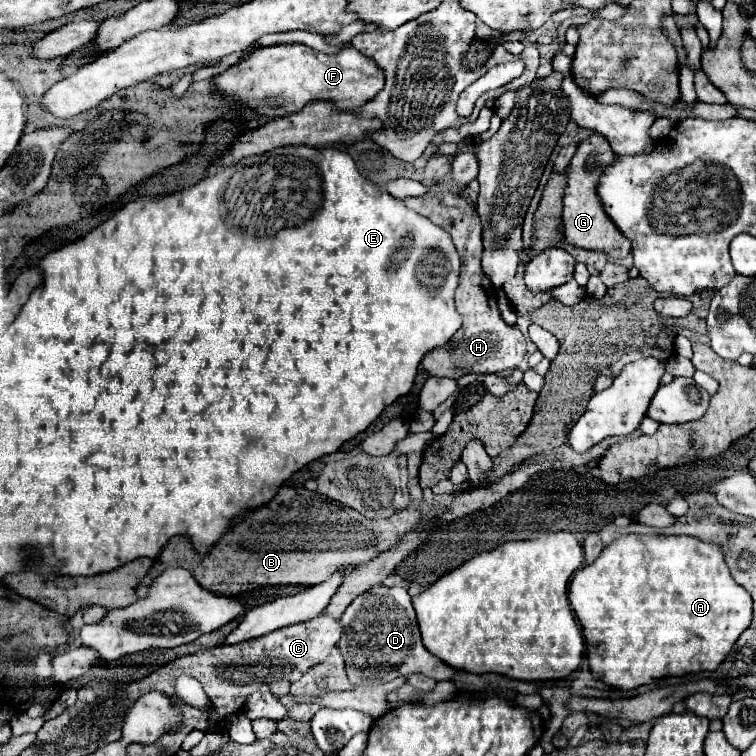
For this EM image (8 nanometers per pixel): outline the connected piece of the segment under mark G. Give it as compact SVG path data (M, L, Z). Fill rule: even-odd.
M591 134L587 140L583 140L577 146L577 152L569 164L567 172L567 188L565 188L565 198L563 198L563 234L565 242L583 250L599 250L607 256L613 258L625 258L631 252L629 240L615 228L615 224L609 220L609 216L603 212L603 206L597 198L595 184L597 184L597 174L603 172L613 160L615 152L611 150L609 142L603 136Z

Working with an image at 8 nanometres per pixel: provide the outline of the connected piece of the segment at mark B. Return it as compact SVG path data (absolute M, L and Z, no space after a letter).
M409 452L407 456L411 504L409 508L395 512L391 518L367 520L353 508L333 502L323 494L311 492L307 488L295 490L285 486L269 504L261 506L261 510L253 510L241 518L205 558L193 550L189 540L171 538L171 542L165 546L149 570L147 578L137 586L137 596L145 598L155 576L161 576L161 572L167 570L173 562L189 562L189 572L197 578L197 582L205 590L219 594L241 594L261 586L313 586L321 580L327 580L333 572L337 572L337 568L351 572L353 568L367 564L369 560L377 558L377 554L391 550L399 540L403 540L405 534L423 530L425 526L425 518L421 516L421 486L417 482L423 454Z

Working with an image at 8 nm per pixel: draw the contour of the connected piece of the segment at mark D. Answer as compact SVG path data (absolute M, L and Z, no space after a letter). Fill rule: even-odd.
M375 586L351 602L351 636L339 640L341 656L351 658L355 666L401 666L403 674L425 674L433 680L451 680L457 670L445 666L439 658L425 650L411 604L405 588Z

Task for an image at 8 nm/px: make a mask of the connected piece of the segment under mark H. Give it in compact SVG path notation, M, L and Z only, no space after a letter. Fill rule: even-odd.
M457 154L451 162L449 174L440 179L438 185L431 186L421 198L403 200L407 208L431 218L435 224L447 230L453 236L453 242L461 256L461 276L459 288L455 292L455 304L459 314L463 316L463 326L449 344L435 348L421 362L431 376L443 376L453 380L459 380L465 374L497 374L509 368L517 368L527 354L527 344L521 330L517 326L507 326L499 314L495 288L481 270L481 220L475 207L460 195L461 188L477 176L477 170L479 164L473 154ZM434 188L438 189L434 192Z

